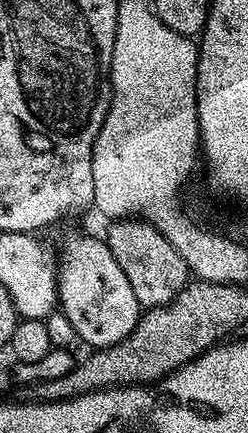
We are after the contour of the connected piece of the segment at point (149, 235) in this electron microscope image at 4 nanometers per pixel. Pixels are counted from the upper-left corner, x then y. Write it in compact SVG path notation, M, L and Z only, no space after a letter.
M126 216L108 223L109 231L103 234L105 243L111 248L111 256L123 268L123 276L127 276L131 284L131 292L135 292L135 300L143 308L167 304L190 281L191 275L187 264L183 264L183 256L171 248L171 244L163 235L144 220Z

